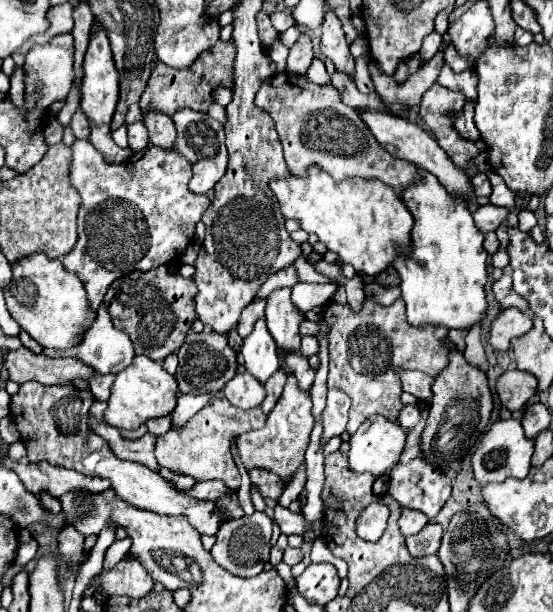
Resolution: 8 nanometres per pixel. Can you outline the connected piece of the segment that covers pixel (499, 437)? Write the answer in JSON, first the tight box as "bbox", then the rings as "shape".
{"bbox":[472,420,534,486],"shape":[[[498,420],[494,422],[482,436],[472,456],[474,478],[486,486],[490,482],[504,482],[506,478],[526,478],[530,470],[530,458],[534,452],[534,442],[528,440],[522,432],[522,424],[518,420]]]}

